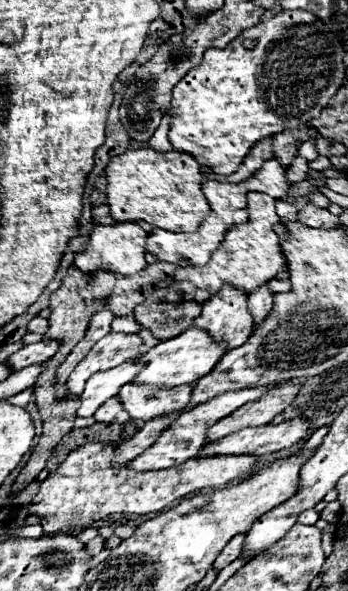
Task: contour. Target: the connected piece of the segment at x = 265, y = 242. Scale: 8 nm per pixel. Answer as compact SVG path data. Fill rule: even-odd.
M248 193L248 213L250 219L244 225L234 225L226 233L220 247L212 253L210 261L202 267L182 267L176 269L172 279L176 283L190 281L198 289L206 289L210 295L218 293L224 283L234 285L238 291L252 293L258 287L262 287L268 279L274 279L278 271L286 267L286 259L282 255L278 235L274 233L274 225L280 221L280 217L274 211L274 199L266 193Z

